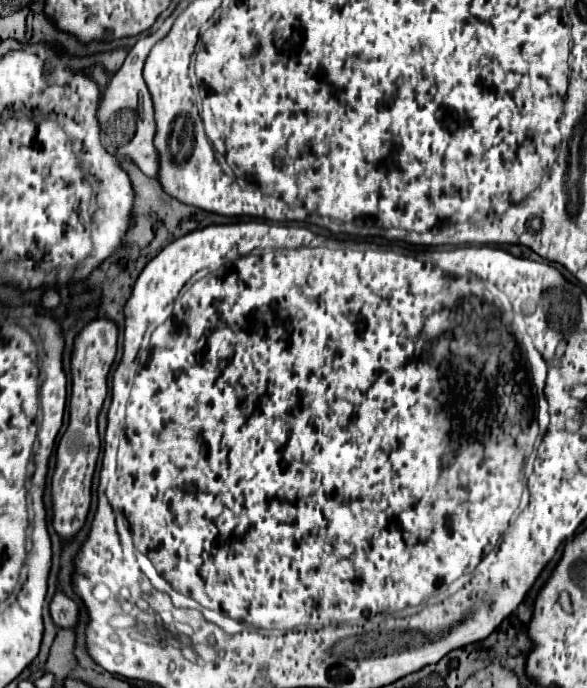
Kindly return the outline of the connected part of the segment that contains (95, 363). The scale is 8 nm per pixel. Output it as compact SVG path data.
M99 318L83 328L83 332L75 340L75 350L71 358L71 376L73 376L73 392L71 392L71 418L61 442L57 446L57 468L53 474L51 494L53 494L53 528L59 536L73 538L85 526L89 508L91 508L91 482L99 458L99 430L97 416L107 398L107 376L117 358L117 336L119 328L109 318Z

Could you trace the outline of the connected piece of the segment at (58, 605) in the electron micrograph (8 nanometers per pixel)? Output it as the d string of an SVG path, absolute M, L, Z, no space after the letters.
M57 592L53 596L53 602L49 606L51 618L59 628L75 628L79 622L79 606L73 598L65 596L63 592Z

